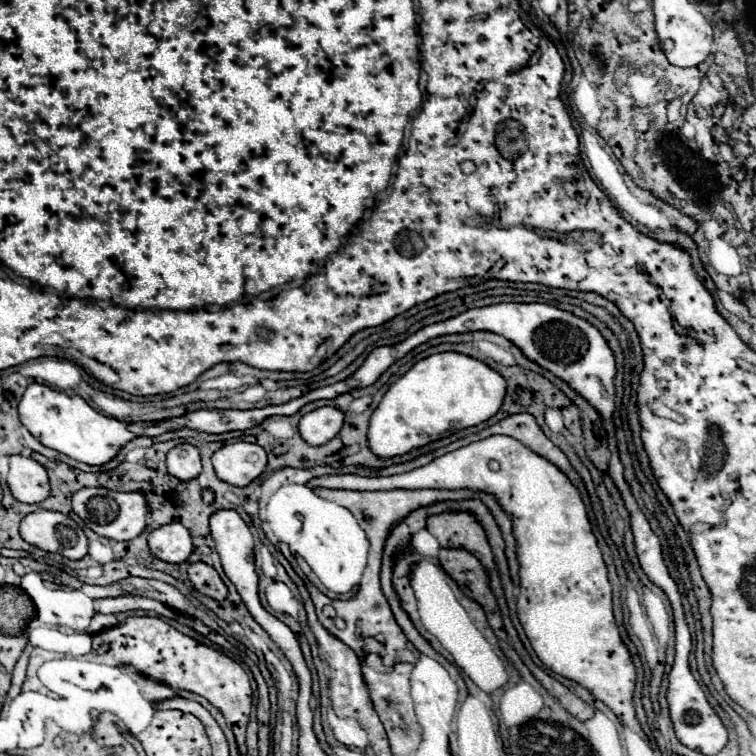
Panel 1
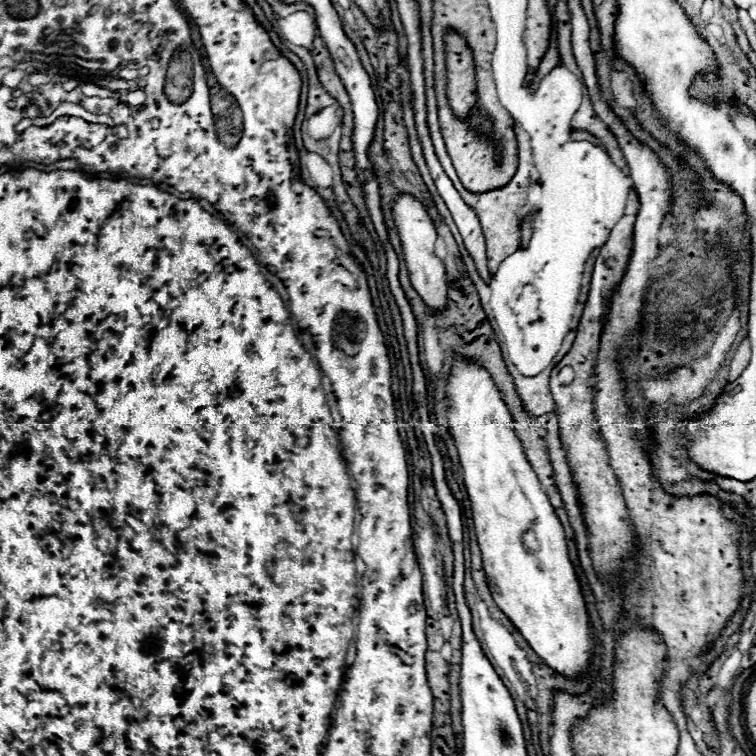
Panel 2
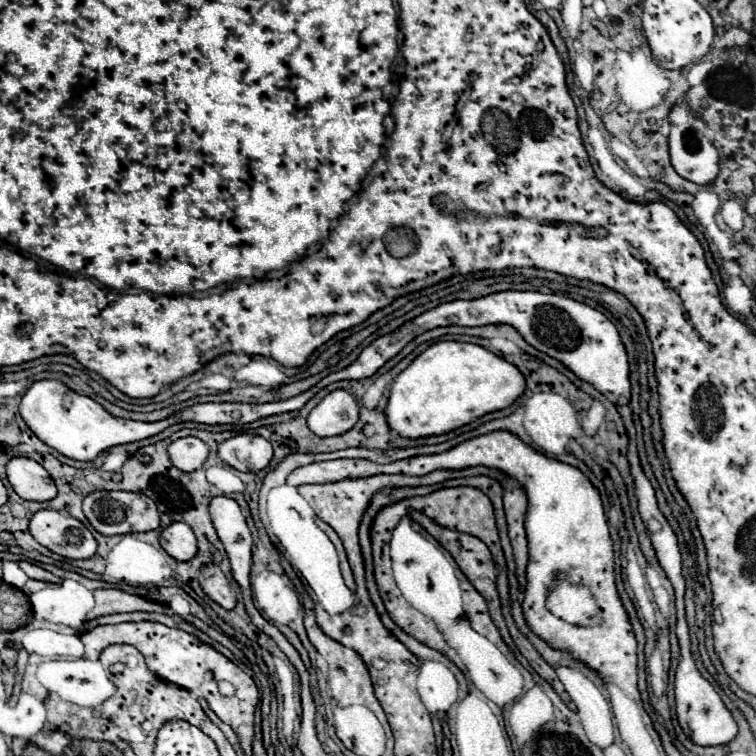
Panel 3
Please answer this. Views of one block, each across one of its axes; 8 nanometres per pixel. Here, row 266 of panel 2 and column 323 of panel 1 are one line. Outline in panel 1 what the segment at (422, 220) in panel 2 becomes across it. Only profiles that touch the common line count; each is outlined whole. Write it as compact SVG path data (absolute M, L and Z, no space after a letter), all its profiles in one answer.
M324 406L304 414L298 422L298 432L304 442L312 446L322 446L332 440L344 424L344 414L338 408Z

